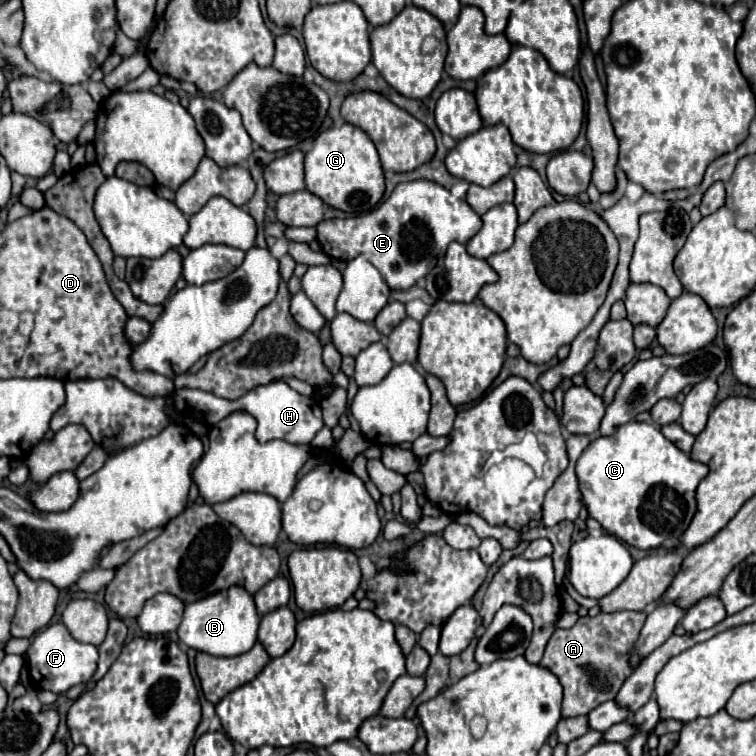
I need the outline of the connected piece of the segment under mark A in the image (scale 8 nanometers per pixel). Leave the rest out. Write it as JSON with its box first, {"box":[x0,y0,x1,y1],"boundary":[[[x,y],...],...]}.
{"box":[540,611,646,717],"boundary":[[[616,611],[600,613],[596,617],[580,617],[570,629],[556,629],[546,645],[540,665],[558,675],[564,687],[562,717],[588,715],[604,701],[612,701],[622,683],[632,675],[630,663],[636,639],[646,621],[646,611]]]}

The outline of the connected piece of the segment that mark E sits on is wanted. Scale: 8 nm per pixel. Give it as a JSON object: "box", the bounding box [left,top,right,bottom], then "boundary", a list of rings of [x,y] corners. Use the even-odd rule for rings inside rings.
{"box":[316,179,480,291],"boundary":[[[418,179],[398,183],[392,195],[374,211],[358,217],[320,221],[316,231],[328,257],[350,263],[358,255],[364,255],[376,269],[380,269],[388,287],[398,291],[410,289],[418,279],[426,277],[436,261],[444,257],[448,243],[468,243],[480,231],[480,225],[480,215],[474,213],[464,199],[456,199],[446,187],[434,181]]]}

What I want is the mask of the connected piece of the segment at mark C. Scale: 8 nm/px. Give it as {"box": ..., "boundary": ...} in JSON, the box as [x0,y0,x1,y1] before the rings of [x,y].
{"box":[576,421,708,549],"boundary":[[[630,421],[612,437],[592,441],[580,455],[576,473],[590,517],[632,547],[658,549],[676,543],[688,529],[696,513],[696,489],[708,467],[680,451],[656,425]]]}

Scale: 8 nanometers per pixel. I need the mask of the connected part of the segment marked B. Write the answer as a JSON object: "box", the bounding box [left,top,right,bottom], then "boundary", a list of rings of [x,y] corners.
{"box":[178,585,260,657],"boundary":[[[232,585],[212,593],[200,601],[192,601],[184,609],[184,619],[178,627],[178,637],[184,645],[216,657],[236,657],[252,649],[258,641],[260,615],[256,613],[254,597],[240,585]]]}

